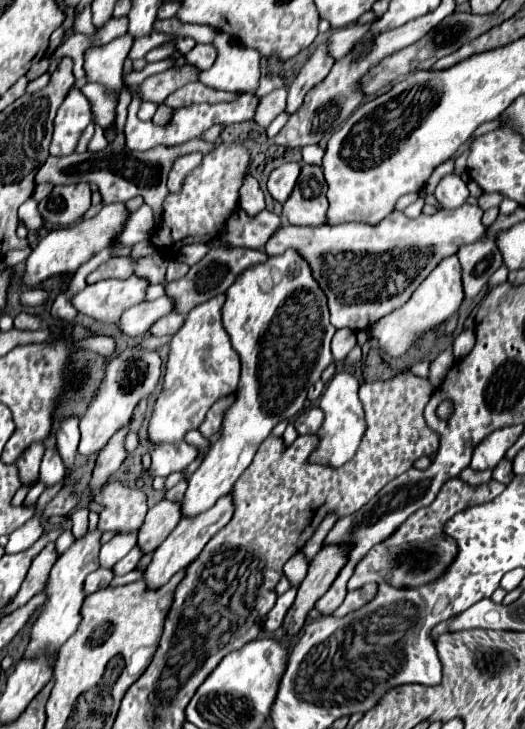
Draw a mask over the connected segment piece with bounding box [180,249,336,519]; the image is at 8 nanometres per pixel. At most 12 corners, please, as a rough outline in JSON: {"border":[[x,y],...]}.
{"border":[[296,249],[244,269],[222,321],[242,359],[182,517],[232,491],[332,363],[326,295]]}

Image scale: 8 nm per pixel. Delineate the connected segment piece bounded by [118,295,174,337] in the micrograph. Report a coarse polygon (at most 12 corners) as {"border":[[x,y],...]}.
{"border":[[172,297],[134,305],[120,319],[126,335],[146,335],[174,311]]}

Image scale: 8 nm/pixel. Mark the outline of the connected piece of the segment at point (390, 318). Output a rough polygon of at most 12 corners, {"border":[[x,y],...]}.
{"border":[[450,255],[406,305],[372,329],[388,357],[436,325],[456,327],[464,299],[460,261]]}

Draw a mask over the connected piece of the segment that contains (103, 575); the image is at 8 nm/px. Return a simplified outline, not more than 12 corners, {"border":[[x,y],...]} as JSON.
{"border":[[96,569],[86,577],[84,593],[108,587],[112,581],[110,569]]}

